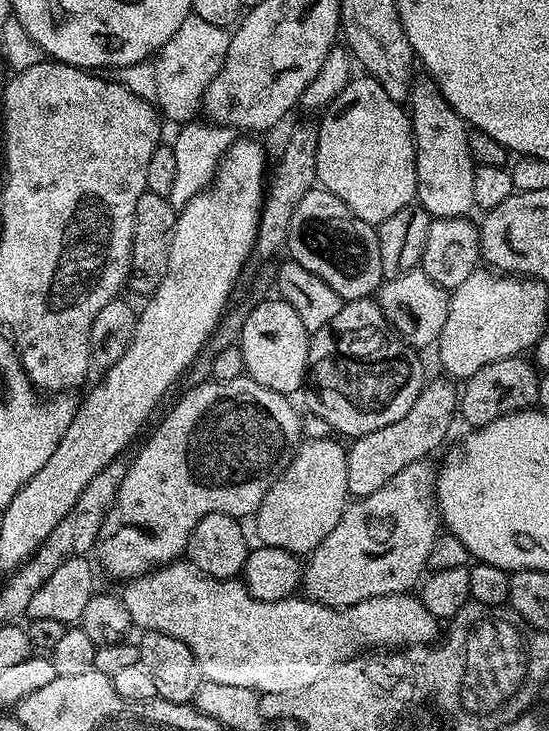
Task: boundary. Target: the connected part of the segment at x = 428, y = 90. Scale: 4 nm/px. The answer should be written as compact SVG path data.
M420 74L412 81L412 90L410 93L410 119L412 122L412 140L416 144L416 200L420 207L428 211L428 215L438 220L459 220L469 215L468 211L474 208L474 161L472 159L472 151L468 145L469 125L464 123L459 114L450 106L450 102L446 102L446 98L440 92L440 88L432 81L431 76Z

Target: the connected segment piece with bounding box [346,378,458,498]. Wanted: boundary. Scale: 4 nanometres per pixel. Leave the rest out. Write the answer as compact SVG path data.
M429 379L414 406L410 406L410 410L406 410L398 422L382 426L382 430L374 430L365 436L357 436L347 445L346 482L349 497L374 494L374 490L386 486L386 482L390 482L390 478L397 476L403 468L428 458L447 438L452 428L452 415L455 417L458 412L458 388L451 379L443 379Z

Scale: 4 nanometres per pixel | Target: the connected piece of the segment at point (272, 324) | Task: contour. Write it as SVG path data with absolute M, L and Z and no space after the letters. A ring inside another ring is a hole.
M273 298L273 300L261 299L246 318L242 326L239 346L244 359L244 371L252 377L254 382L266 386L275 392L293 394L306 384L308 371L308 341L310 333L298 314L294 314L285 300Z

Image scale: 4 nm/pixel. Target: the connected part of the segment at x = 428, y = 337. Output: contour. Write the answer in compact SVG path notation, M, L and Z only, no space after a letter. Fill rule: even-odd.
M417 266L411 268L393 280L384 280L378 289L378 303L382 314L388 320L388 327L408 345L409 348L423 350L437 343L442 334L442 326L446 326L446 314L450 299L449 289L438 286L434 278L430 278L424 269Z

